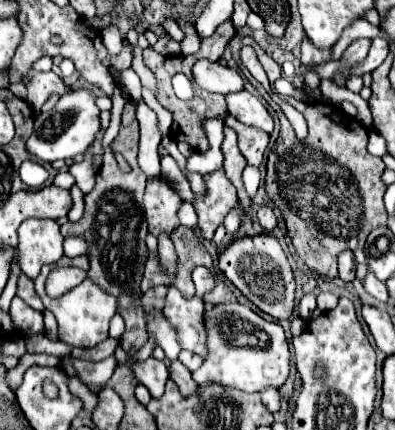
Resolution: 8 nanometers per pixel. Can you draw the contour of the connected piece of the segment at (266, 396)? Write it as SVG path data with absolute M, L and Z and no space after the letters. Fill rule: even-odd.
M265 388L265 392L261 392L261 398L263 398L263 404L267 406L269 412L277 412L279 410L281 396L279 396L277 388Z

